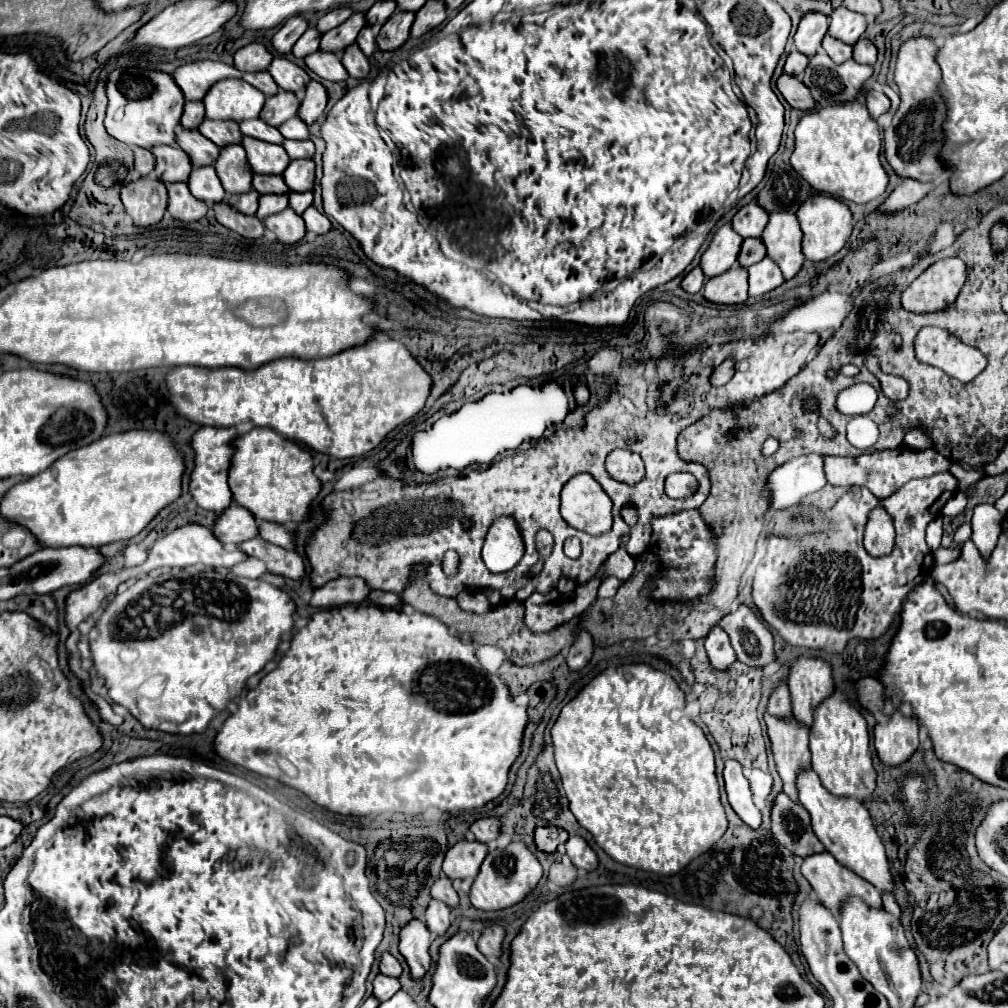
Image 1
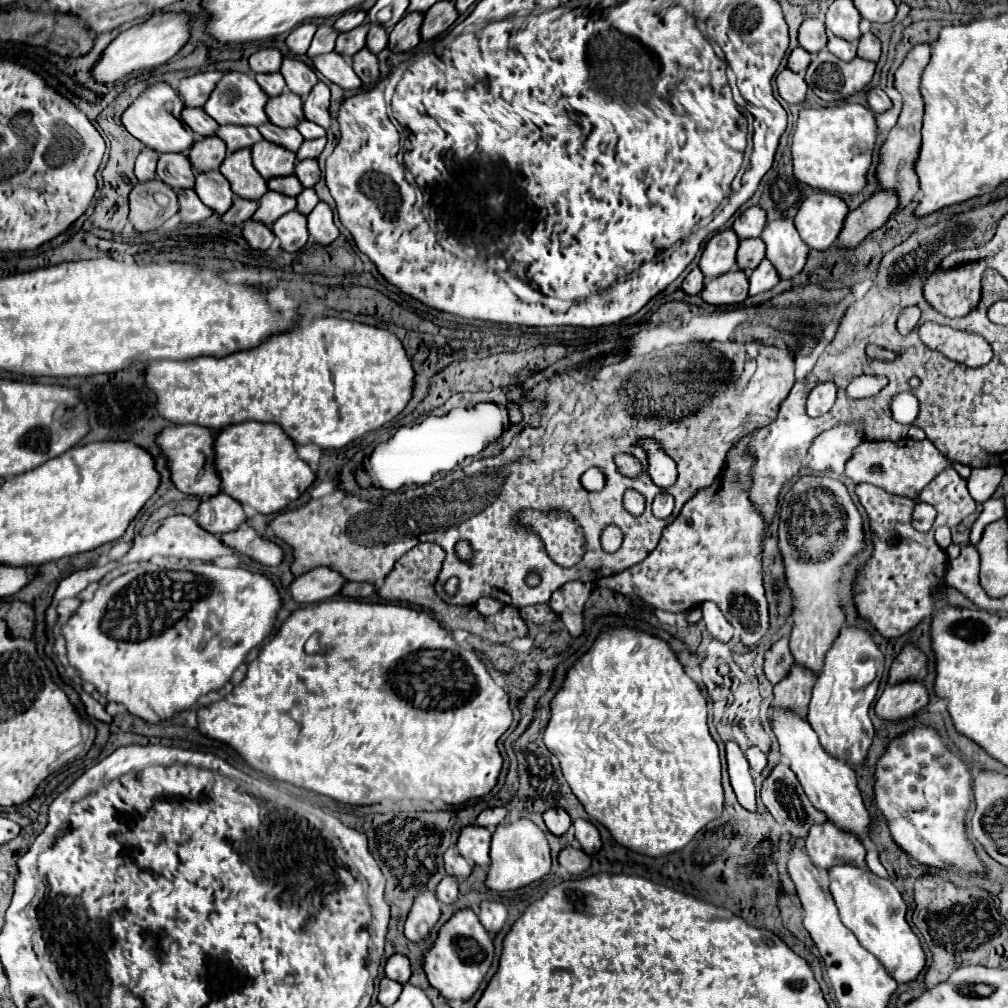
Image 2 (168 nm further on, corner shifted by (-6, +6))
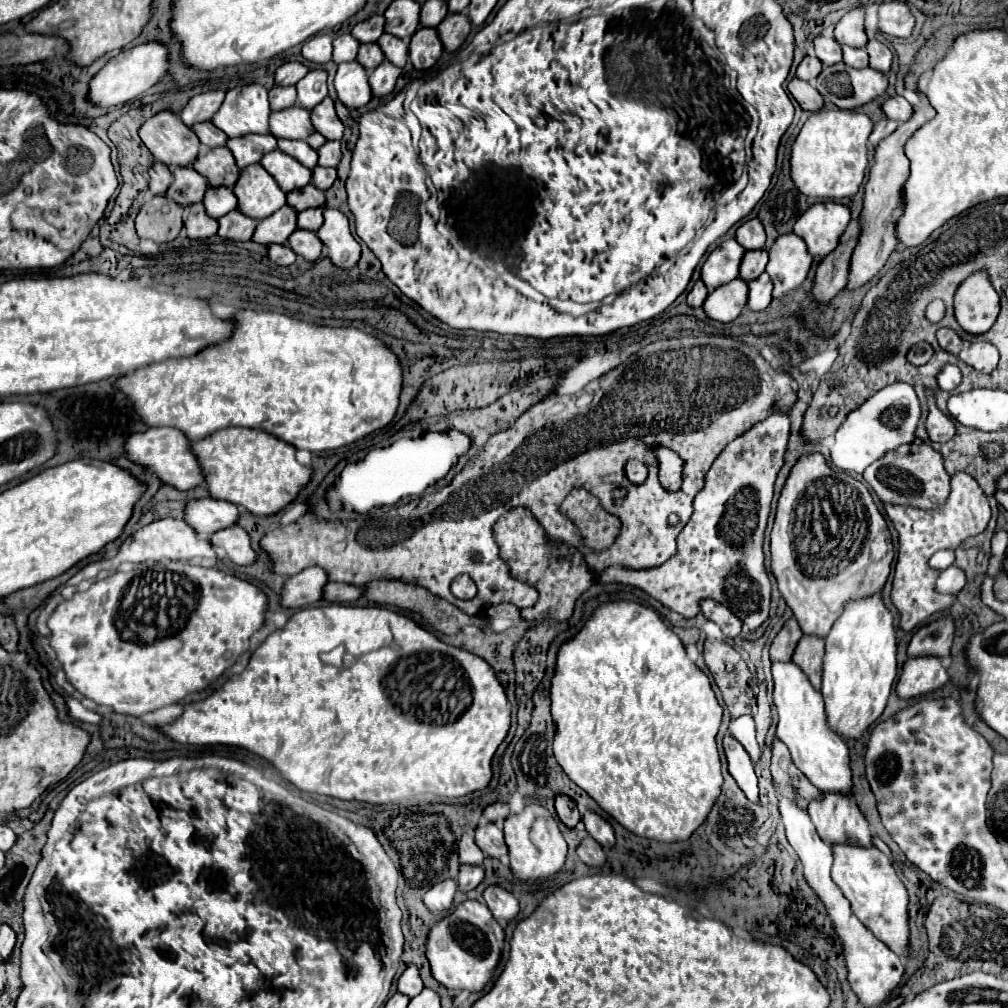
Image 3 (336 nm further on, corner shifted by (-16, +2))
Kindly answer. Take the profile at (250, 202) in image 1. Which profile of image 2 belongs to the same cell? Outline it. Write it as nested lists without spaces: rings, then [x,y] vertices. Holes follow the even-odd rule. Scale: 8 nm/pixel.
[[[234,198],[234,204],[228,212],[224,212],[220,216],[220,220],[224,224],[234,224],[234,226],[242,226],[246,220],[252,218],[252,214],[256,212],[258,208],[258,202],[252,202],[252,200],[242,200],[242,198]]]

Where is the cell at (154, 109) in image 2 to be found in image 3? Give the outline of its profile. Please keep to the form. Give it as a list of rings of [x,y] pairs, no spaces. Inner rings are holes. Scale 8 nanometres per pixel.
[[[170,110],[148,118],[140,126],[140,138],[154,158],[168,166],[192,166],[200,150],[196,134]]]

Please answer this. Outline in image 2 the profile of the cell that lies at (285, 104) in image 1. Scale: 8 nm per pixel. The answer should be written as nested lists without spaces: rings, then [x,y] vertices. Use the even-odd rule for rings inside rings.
[[[284,92],[282,96],[270,98],[266,104],[266,116],[274,126],[296,128],[304,120],[302,98],[292,92]]]

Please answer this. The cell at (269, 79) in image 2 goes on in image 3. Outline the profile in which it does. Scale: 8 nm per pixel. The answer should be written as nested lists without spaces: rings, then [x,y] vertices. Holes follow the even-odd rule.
[[[278,84],[270,88],[270,108],[272,110],[284,110],[296,104],[296,88],[288,86],[288,88],[280,88]]]

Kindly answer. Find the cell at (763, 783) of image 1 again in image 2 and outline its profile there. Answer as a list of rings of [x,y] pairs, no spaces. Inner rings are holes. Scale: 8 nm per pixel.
[[[750,746],[750,748],[746,750],[746,758],[748,758],[748,762],[750,762],[752,776],[754,776],[754,778],[760,776],[760,772],[762,772],[764,766],[766,766],[766,754],[764,754],[760,748]]]

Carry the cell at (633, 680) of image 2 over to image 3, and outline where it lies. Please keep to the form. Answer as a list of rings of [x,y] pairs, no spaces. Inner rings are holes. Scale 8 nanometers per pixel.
[[[612,602],[600,606],[594,616],[586,622],[584,630],[580,630],[570,642],[562,644],[558,652],[556,662],[556,674],[550,688],[552,698],[552,718],[556,724],[556,736],[554,736],[554,758],[562,766],[562,770],[568,774],[572,782],[576,782],[582,790],[588,792],[596,800],[596,804],[610,814],[618,824],[622,824],[626,830],[630,830],[636,836],[658,840],[658,842],[682,842],[688,840],[700,824],[708,818],[708,812],[712,810],[712,804],[716,804],[716,796],[720,796],[720,788],[724,784],[722,778],[722,764],[720,754],[716,746],[716,732],[720,728],[722,720],[722,708],[716,700],[716,694],[710,686],[708,676],[688,660],[686,650],[680,642],[680,638],[660,620],[660,616],[642,604],[636,602]]]

